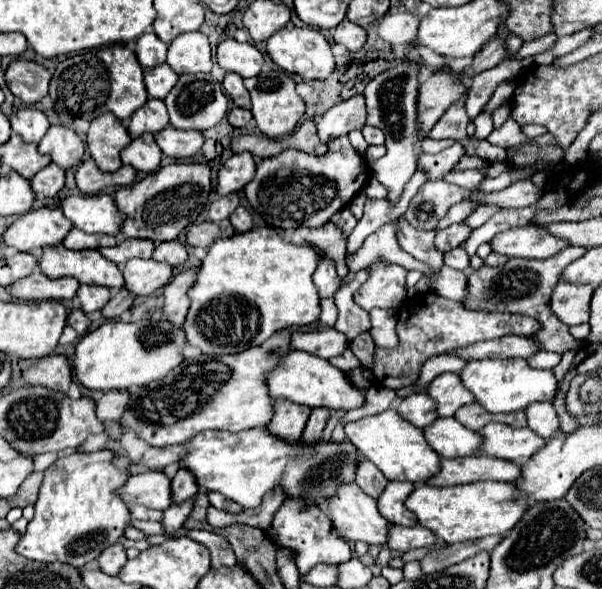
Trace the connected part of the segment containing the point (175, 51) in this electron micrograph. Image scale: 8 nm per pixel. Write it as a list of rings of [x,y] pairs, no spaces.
[[[195,31],[195,33],[183,33],[181,37],[173,39],[167,51],[167,63],[177,75],[211,71],[213,63],[207,35]]]

